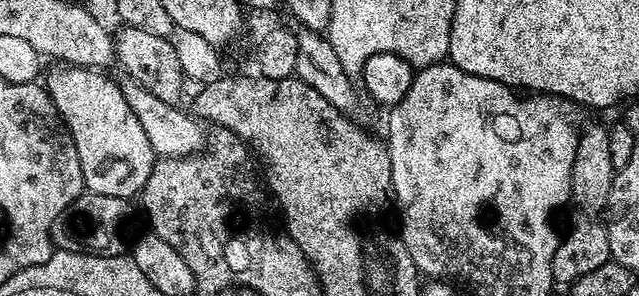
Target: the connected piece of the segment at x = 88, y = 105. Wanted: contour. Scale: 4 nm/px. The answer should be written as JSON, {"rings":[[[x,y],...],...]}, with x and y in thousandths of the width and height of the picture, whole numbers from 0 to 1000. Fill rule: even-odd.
{"rings":[[[85,213],[78,223],[78,250],[69,270],[69,297],[78,314],[91,385],[103,419],[103,436],[119,483],[119,524],[125,524],[125,578],[131,591],[131,628],[139,649],[156,659],[182,659],[210,672],[221,655],[225,618],[232,618],[232,591],[238,591],[238,564],[244,520],[238,483],[232,483],[232,456],[225,456],[225,429],[219,429],[219,402],[200,361],[200,334],[194,334],[189,284],[171,260],[171,243],[158,230],[135,230],[125,220]]]}

